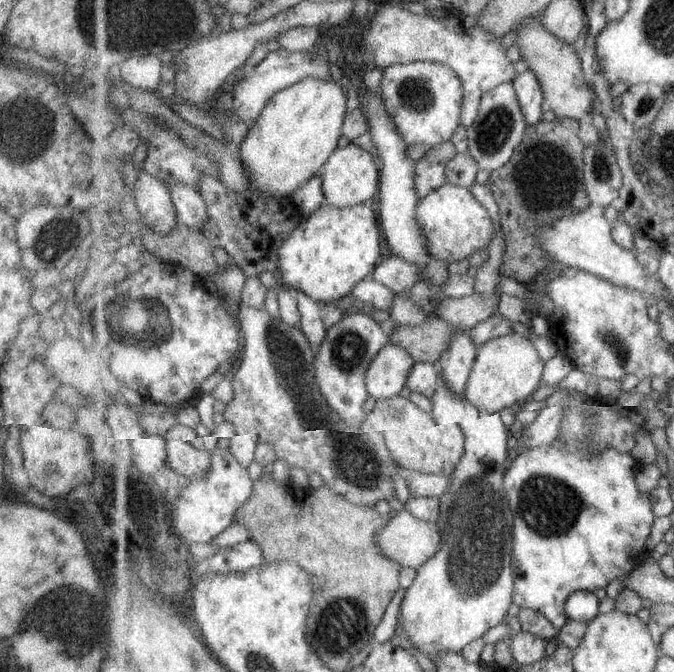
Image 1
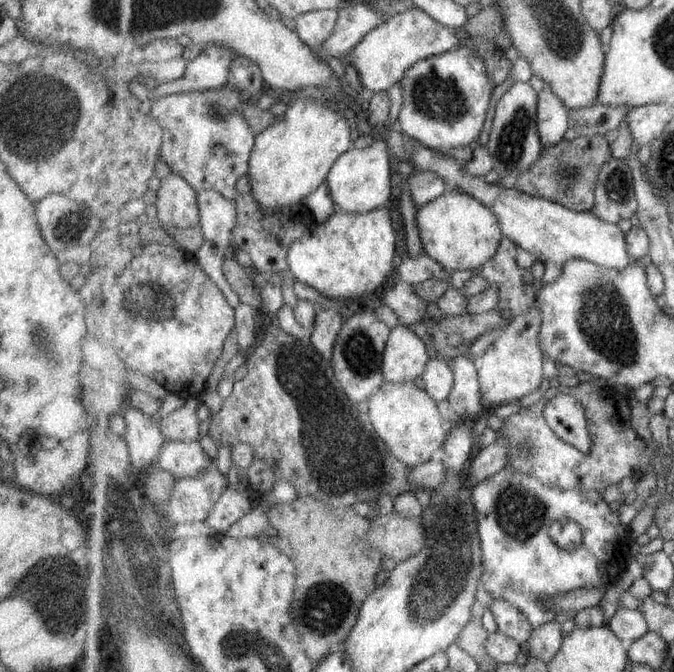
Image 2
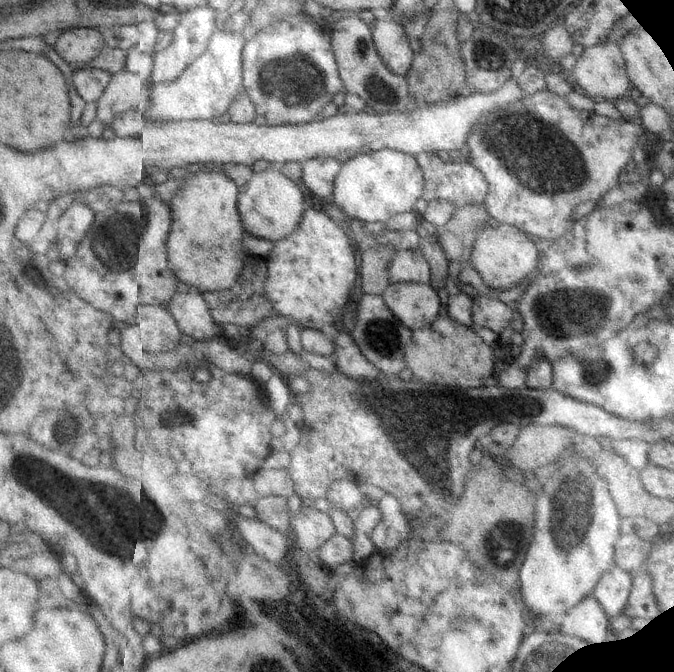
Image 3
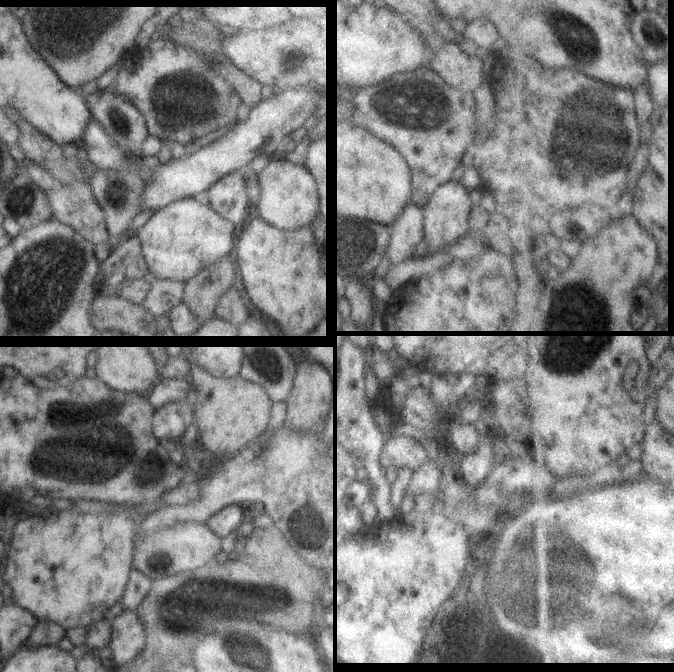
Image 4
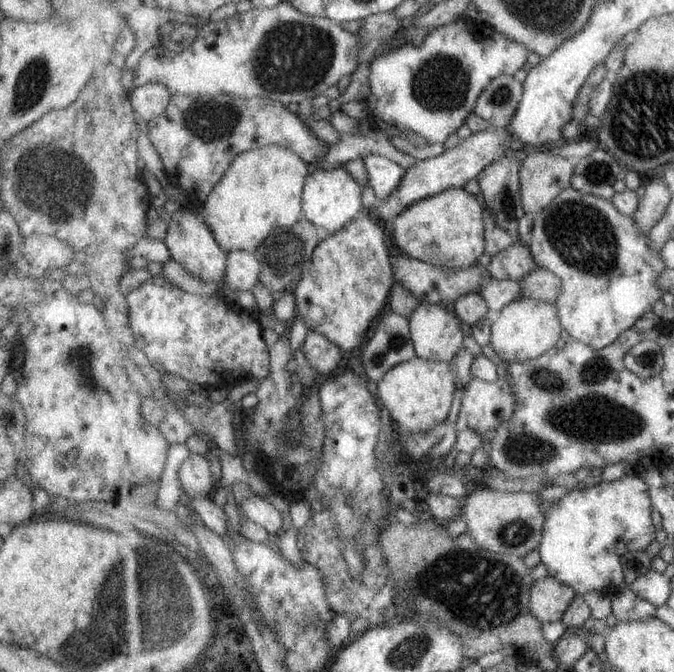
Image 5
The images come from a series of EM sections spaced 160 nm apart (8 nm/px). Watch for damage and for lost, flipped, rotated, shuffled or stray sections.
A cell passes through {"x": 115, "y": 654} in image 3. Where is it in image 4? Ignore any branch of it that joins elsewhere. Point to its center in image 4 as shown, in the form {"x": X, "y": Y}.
{"x": 664, "y": 458}

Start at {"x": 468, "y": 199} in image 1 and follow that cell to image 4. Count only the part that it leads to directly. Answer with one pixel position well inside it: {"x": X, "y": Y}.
{"x": 182, "y": 237}

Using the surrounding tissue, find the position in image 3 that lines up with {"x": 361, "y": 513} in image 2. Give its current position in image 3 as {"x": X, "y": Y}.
{"x": 468, "y": 460}

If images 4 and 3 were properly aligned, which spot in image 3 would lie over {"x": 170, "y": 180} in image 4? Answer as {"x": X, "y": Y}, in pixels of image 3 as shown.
{"x": 357, "y": 136}

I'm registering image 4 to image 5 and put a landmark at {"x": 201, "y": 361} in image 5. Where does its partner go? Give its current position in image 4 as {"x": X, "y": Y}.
{"x": 450, "y": 341}

